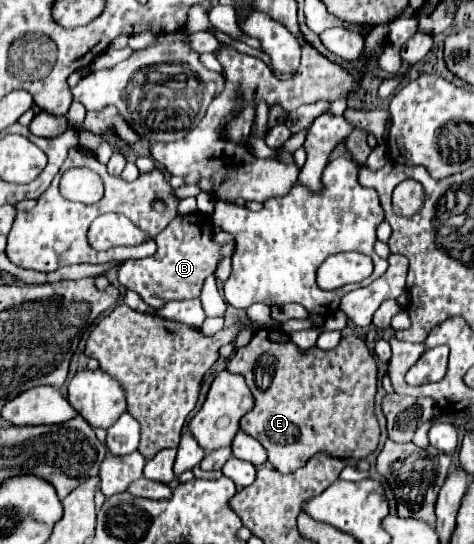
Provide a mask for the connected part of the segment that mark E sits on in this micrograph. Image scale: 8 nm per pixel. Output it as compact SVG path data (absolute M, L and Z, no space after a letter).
M261 327L245 347L237 349L227 371L241 373L255 397L253 411L241 419L241 431L265 447L277 471L293 473L317 451L359 461L377 449L381 435L373 411L377 363L361 337L347 335L331 351L315 347L303 355L295 343L281 337L279 329Z

